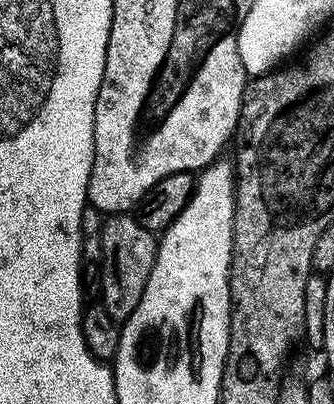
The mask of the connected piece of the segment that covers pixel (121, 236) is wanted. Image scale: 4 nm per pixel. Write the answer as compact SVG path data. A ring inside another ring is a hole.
M111 214L104 219L98 251L98 255L103 256L103 265L99 268L99 284L103 287L101 303L116 322L128 320L133 310L137 310L137 302L141 302L141 294L145 294L158 253L156 233L145 230L134 215Z

